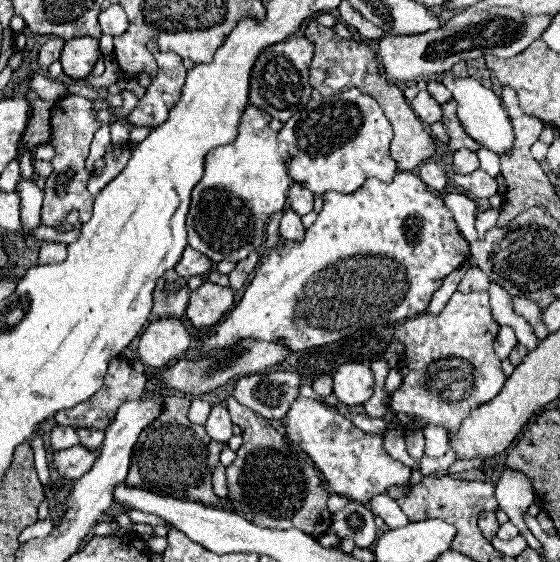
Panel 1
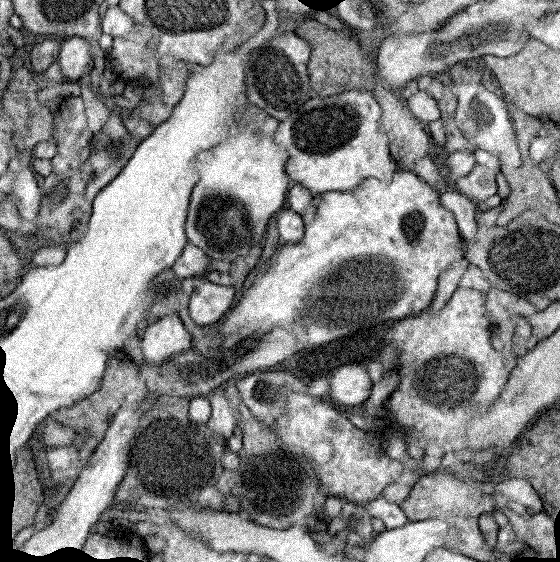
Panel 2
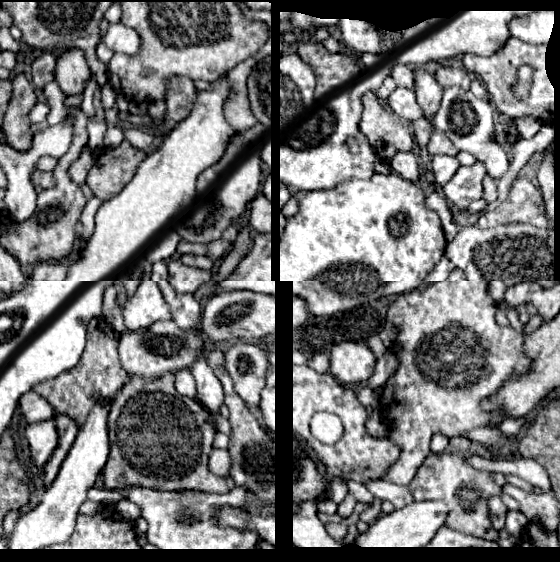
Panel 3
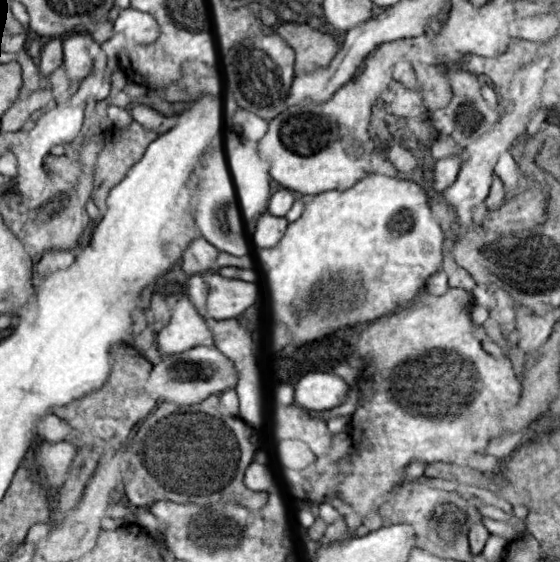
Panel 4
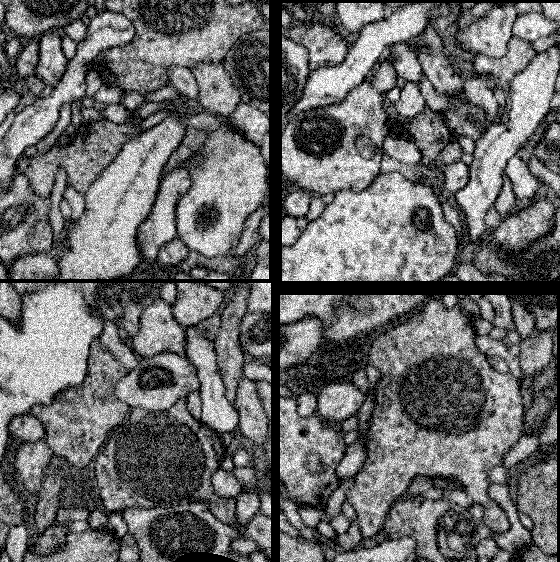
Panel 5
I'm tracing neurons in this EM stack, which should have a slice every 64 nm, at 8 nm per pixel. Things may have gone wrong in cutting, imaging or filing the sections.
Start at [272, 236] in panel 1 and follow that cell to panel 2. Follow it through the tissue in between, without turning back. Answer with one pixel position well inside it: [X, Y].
[271, 244]

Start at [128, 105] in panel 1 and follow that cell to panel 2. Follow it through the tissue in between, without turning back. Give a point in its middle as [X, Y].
[133, 92]

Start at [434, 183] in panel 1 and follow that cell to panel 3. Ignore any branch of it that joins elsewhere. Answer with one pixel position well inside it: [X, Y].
[405, 162]

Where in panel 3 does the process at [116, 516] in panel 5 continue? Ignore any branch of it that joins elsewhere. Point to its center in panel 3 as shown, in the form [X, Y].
[127, 509]

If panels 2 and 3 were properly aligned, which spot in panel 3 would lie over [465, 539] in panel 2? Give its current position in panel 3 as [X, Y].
[474, 519]

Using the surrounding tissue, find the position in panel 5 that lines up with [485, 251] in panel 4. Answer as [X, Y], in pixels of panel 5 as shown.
[496, 252]

